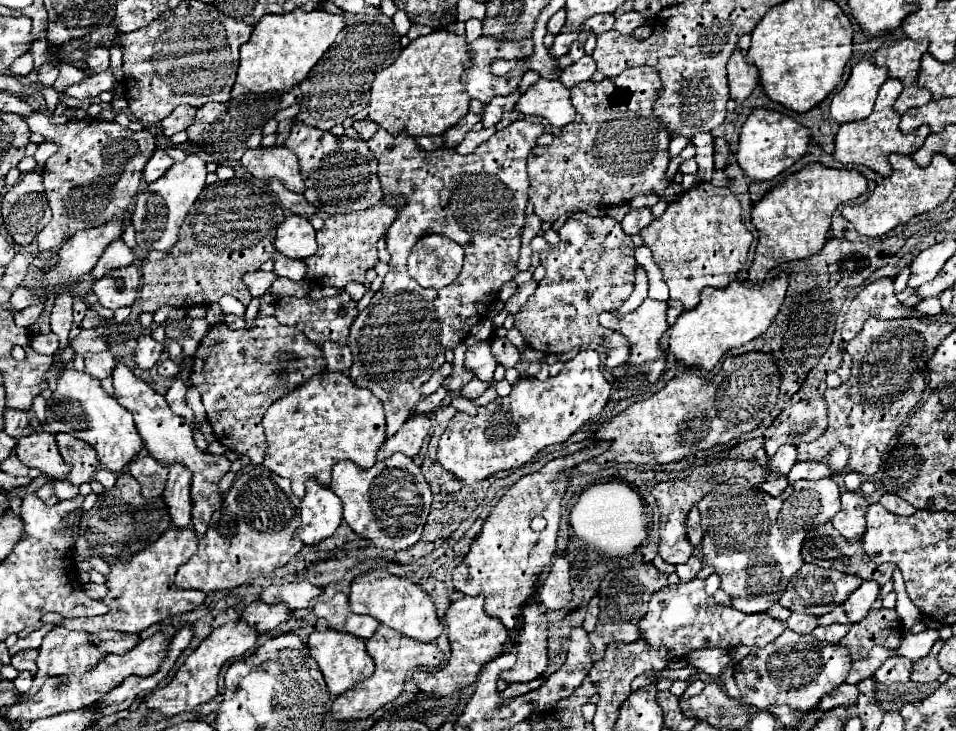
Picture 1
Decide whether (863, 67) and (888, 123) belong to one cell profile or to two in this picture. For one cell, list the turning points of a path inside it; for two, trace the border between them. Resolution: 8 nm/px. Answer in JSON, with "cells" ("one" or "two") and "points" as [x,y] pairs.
{"cells":"two","points":[[838,126],[846,124],[846,122],[855,122],[856,120],[868,118],[874,111],[880,88],[889,77]]}

